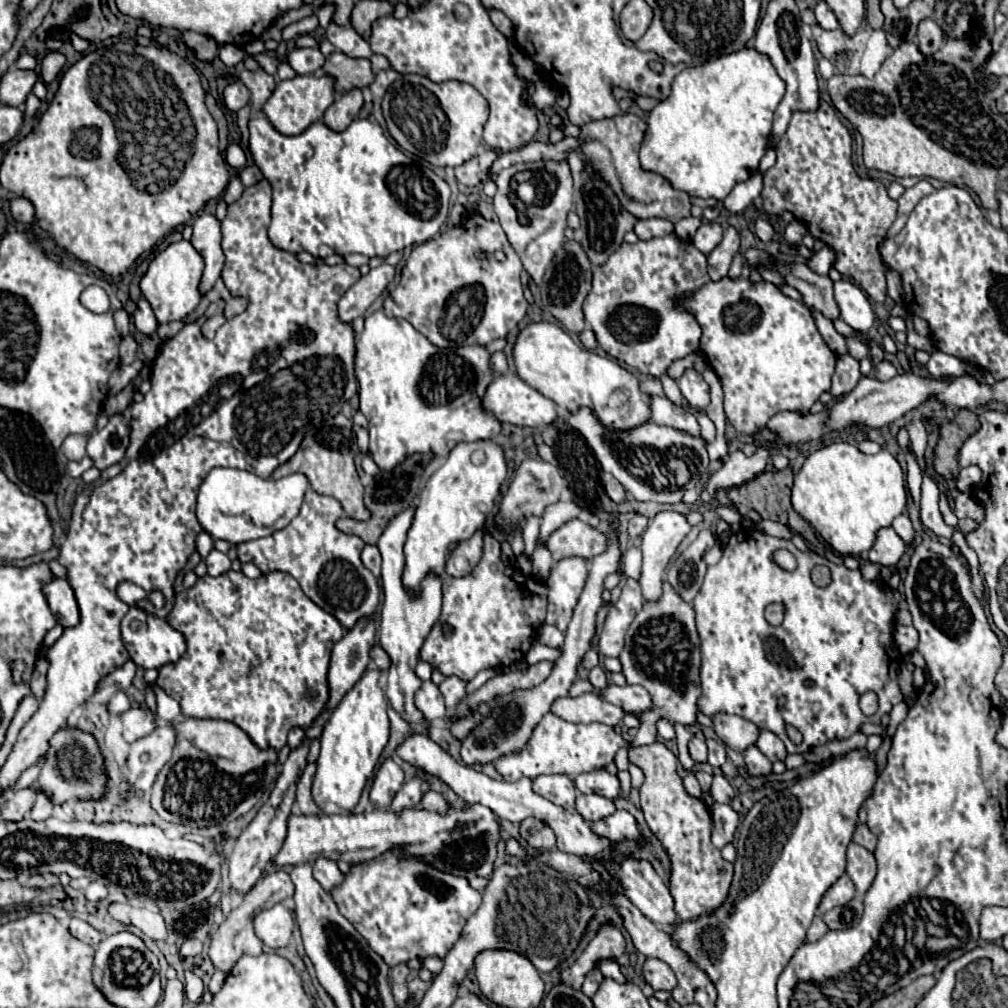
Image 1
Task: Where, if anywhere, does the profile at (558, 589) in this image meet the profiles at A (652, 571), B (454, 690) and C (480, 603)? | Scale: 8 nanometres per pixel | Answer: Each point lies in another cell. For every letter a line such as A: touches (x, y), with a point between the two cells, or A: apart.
A: apart
B: apart
C: touches (547, 602)

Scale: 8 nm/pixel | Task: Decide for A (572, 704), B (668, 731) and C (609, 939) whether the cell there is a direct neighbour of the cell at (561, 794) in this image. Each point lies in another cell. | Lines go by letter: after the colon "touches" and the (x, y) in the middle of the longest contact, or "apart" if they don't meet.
A: apart
B: apart
C: apart

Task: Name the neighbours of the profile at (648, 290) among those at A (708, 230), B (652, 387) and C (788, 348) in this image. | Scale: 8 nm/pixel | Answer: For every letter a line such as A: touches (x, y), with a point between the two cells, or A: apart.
A: touches (698, 249)
B: touches (649, 375)
C: touches (696, 321)

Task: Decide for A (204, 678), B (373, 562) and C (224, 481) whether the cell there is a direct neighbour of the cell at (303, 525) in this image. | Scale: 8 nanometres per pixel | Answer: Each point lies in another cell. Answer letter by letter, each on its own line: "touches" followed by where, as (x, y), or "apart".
A: touches (307, 595)
B: touches (364, 564)
C: touches (279, 529)

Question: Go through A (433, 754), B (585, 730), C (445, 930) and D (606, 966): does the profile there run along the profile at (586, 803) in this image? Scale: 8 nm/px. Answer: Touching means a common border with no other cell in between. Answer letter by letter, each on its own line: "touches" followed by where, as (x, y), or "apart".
A: touches (583, 817)
B: apart
C: apart
D: apart

